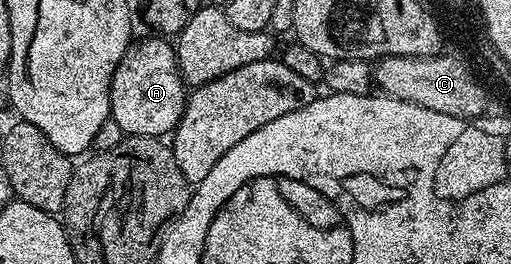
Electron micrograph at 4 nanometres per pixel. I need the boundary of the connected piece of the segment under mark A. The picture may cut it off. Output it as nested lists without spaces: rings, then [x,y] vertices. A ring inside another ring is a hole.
[[[159,35],[149,37],[149,40],[133,39],[114,70],[110,119],[122,126],[125,136],[164,138],[176,131],[176,123],[184,113],[186,85],[180,77],[180,67],[176,65],[175,47]]]

